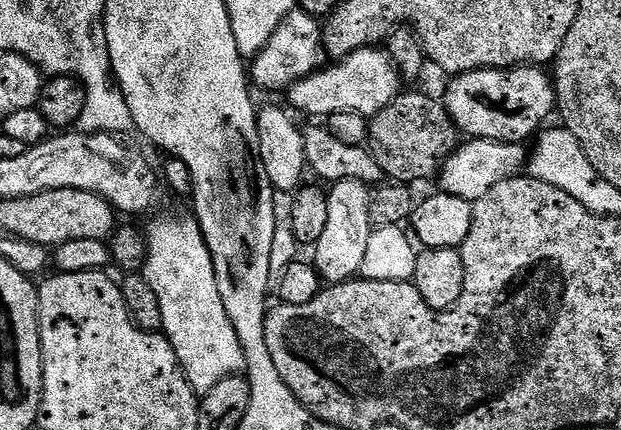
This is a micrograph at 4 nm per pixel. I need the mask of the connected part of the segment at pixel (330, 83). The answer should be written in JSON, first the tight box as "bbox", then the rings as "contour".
{"bbox":[286,46,401,120],"contour":[[[366,46],[327,65],[287,87],[286,105],[292,111],[312,114],[315,120],[326,120],[337,112],[357,112],[362,118],[370,120],[401,93],[399,70],[386,49]]]}

